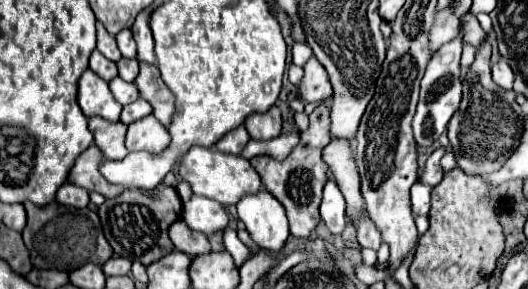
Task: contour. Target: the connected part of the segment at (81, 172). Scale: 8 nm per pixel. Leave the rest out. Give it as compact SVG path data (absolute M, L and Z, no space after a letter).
M90 144L90 146L82 152L82 156L76 158L76 162L74 162L72 170L70 170L68 182L70 182L70 184L76 184L76 186L80 186L80 188L86 188L86 190L96 190L96 192L100 192L100 194L106 196L106 198L118 196L124 188L106 182L106 178L104 178L104 176L100 174L100 170L98 170L98 166L100 166L102 160L104 160L104 156L102 156L102 152L98 150L98 146Z

